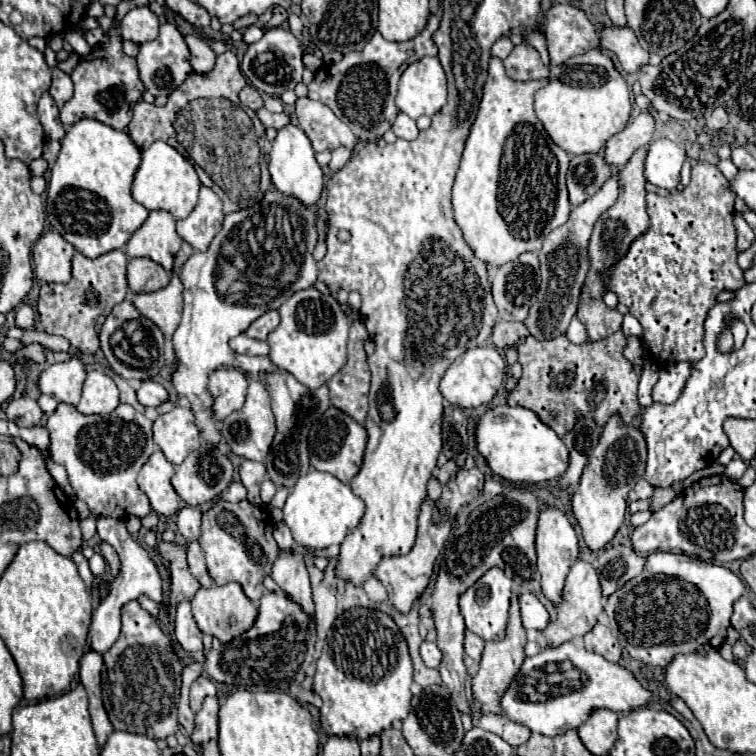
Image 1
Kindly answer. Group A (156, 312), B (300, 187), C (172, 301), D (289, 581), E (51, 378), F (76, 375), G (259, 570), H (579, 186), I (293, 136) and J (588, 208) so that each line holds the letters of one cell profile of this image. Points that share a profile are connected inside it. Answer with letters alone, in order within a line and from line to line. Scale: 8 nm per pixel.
A C
B I
D
E F
G
H
J

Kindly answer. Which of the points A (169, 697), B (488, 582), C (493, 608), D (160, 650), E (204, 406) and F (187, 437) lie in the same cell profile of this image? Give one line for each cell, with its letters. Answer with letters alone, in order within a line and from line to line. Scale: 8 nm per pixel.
A D
B C
E
F

